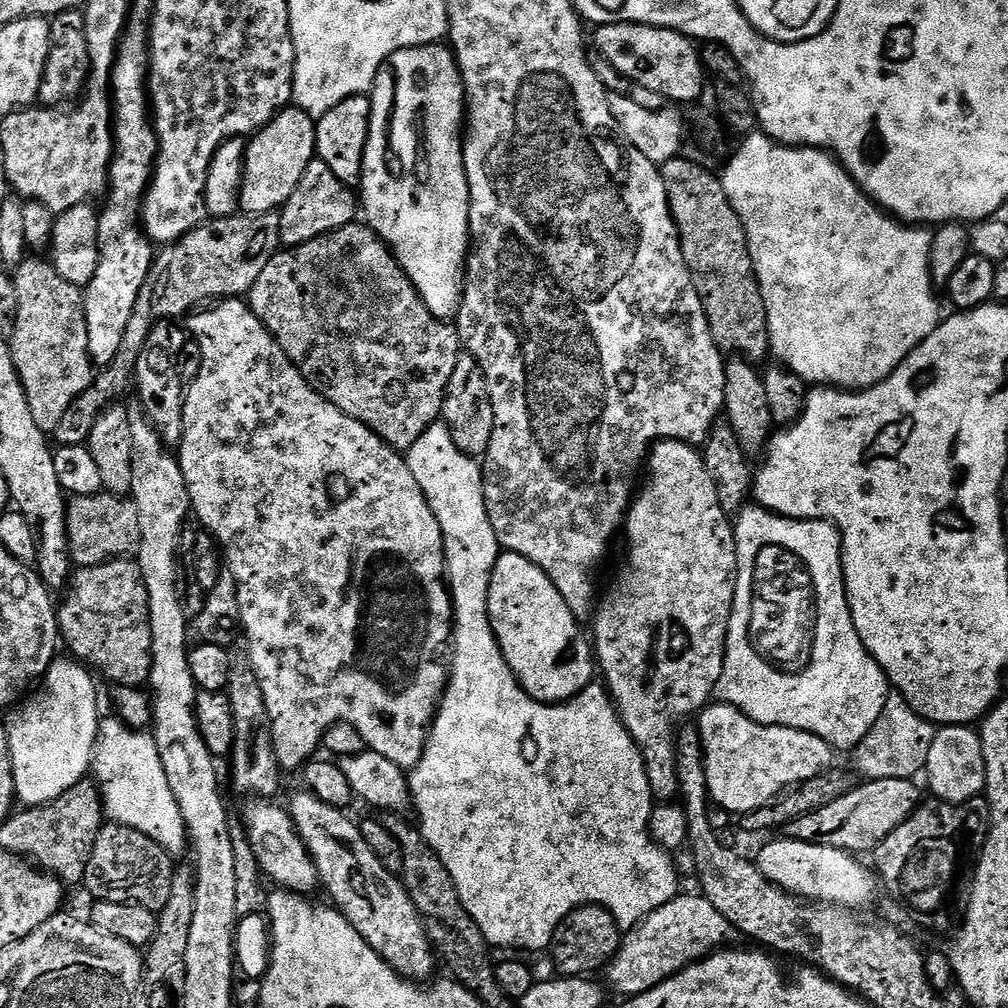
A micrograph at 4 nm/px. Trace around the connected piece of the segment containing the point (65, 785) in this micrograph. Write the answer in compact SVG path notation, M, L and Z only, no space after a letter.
M75 658L67 659L53 660L35 691L15 709L17 712L6 720L10 758L13 760L16 799L21 805L29 808L54 802L54 798L66 794L66 790L70 790L89 775L92 766L92 758L96 750L96 735L102 719L100 708L96 705L96 684L92 681L93 673L81 661Z

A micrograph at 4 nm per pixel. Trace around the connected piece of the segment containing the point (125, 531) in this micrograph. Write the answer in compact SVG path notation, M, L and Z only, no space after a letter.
M99 492L68 500L68 551L76 568L89 568L108 560L131 557L140 551L138 506L128 496Z

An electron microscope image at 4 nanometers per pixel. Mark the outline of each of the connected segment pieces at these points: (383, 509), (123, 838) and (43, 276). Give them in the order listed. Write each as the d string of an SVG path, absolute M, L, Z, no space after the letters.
M228 298L215 306L208 306L200 311L189 315L186 320L187 331L194 337L195 343L196 340L200 343L200 369L197 370L196 377L194 377L194 372L186 388L184 397L184 433L178 445L178 459L182 474L186 478L188 493L192 499L192 512L194 516L200 519L199 527L209 533L217 545L226 553L227 571L231 572L234 582L240 591L238 594L238 606L240 607L242 632L246 637L248 656L252 659L254 674L258 674L258 682L262 686L262 698L266 698L266 710L270 710L274 750L276 751L280 767L284 770L288 770L288 768L303 769L304 765L321 751L324 735L330 730L330 726L335 724L352 724L358 730L358 734L362 734L362 738L371 751L382 754L382 758L390 758L390 762L394 762L394 766L411 770L415 768L418 761L422 758L424 748L428 745L428 734L432 731L432 721L435 720L436 713L440 710L440 701L444 699L444 689L448 687L448 677L450 675L450 645L452 643L453 626L452 594L447 583L445 583L444 535L438 526L438 518L434 518L434 510L430 510L426 494L422 494L422 486L418 486L418 482L414 482L414 474L410 474L407 459L397 452L395 448L385 444L384 439L370 431L365 424L350 418L342 410L335 408L326 397L319 396L309 386L307 378L292 365L290 358L280 348L280 343L269 334L264 321L256 316L255 312L248 307L243 299Z
M105 823L94 842L90 862L86 866L83 887L92 898L106 902L137 904L159 914L170 898L174 873L174 857L158 842L136 828L124 824Z
M26 258L15 268L14 279L18 290L18 314L16 327L10 333L12 357L22 386L26 390L34 422L38 422L44 433L52 434L55 433L58 422L62 422L62 414L72 409L72 403L92 385L94 379L94 363L87 348L84 293L66 282L66 278L62 278L62 274L58 274L47 259Z

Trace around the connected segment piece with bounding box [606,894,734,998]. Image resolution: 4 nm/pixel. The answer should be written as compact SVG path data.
M677 894L670 902L666 902L666 906L658 906L658 910L651 912L621 939L616 956L609 961L606 967L609 984L607 987L609 989L612 987L620 995L620 998L641 996L643 992L654 990L654 986L666 982L671 976L677 976L682 969L697 964L699 960L705 960L713 952L723 949L731 941L728 939L734 935L732 924L722 914L718 914L718 910L714 910L714 906L710 906L706 897L702 894L684 895Z

